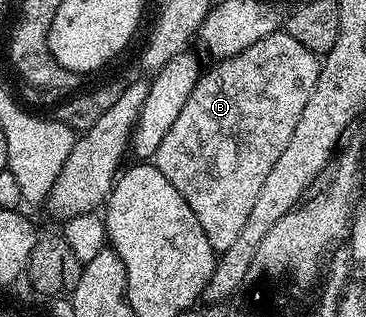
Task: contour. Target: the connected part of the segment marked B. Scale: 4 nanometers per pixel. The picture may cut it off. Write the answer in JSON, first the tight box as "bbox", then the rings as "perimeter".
{"bbox":[154,32,320,252],"perimeter":[[[283,32],[266,36],[242,53],[217,61],[209,70],[207,67],[194,92],[190,92],[190,100],[186,100],[182,112],[178,112],[178,120],[170,124],[170,132],[166,132],[162,144],[158,144],[154,165],[182,192],[182,200],[186,200],[194,216],[198,216],[198,224],[202,224],[202,232],[206,232],[206,240],[210,240],[213,250],[223,252],[230,248],[238,232],[242,232],[242,224],[246,224],[254,200],[258,200],[258,192],[262,192],[262,183],[270,176],[286,144],[290,144],[290,135],[302,117],[302,108],[306,108],[314,84],[318,84],[320,63],[318,55],[298,44],[294,36]]]}

